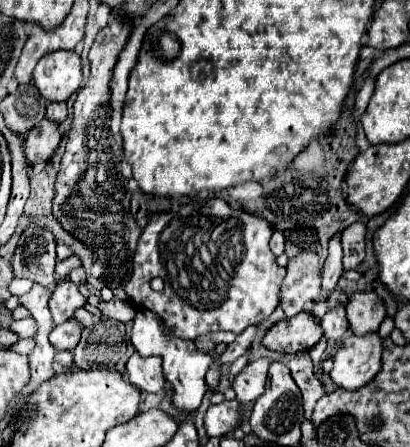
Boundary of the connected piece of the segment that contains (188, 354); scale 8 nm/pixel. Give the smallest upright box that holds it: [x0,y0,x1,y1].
[131,310,217,412]

